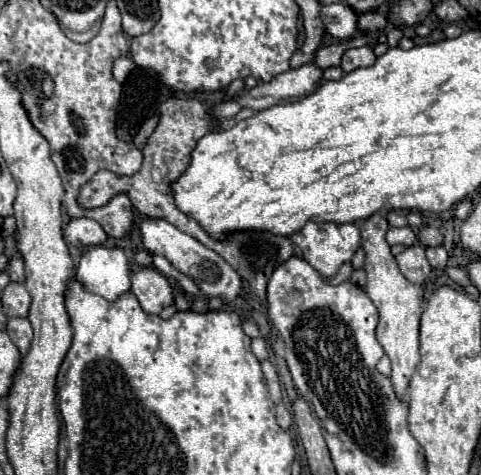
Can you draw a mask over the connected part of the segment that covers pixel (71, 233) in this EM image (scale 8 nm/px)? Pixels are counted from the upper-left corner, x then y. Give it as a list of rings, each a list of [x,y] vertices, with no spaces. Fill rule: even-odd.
[[[72,219],[64,231],[64,239],[70,245],[98,245],[106,241],[104,229],[94,221],[94,219]]]

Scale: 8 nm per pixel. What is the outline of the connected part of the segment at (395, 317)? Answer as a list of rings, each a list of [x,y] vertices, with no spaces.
[[[374,213],[372,217],[360,221],[360,231],[362,231],[362,247],[366,251],[364,269],[368,273],[364,291],[378,309],[380,319],[378,319],[378,327],[376,327],[376,339],[392,363],[390,381],[394,385],[396,397],[402,399],[406,395],[410,377],[416,371],[416,365],[420,361],[418,327],[420,327],[424,289],[418,285],[410,285],[410,281],[406,281],[406,277],[402,277],[402,273],[398,273],[398,265],[394,265],[390,245],[386,243],[388,221],[380,213]]]

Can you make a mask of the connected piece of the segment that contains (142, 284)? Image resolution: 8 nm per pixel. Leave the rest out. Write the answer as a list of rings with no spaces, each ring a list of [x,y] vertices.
[[[152,267],[132,273],[130,291],[138,297],[142,309],[146,313],[158,315],[164,307],[174,303],[174,295],[172,295],[172,287],[170,287],[168,279]]]

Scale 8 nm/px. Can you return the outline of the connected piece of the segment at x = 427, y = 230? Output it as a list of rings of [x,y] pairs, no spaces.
[[[422,227],[418,233],[418,241],[426,247],[434,247],[434,245],[442,245],[444,237],[436,227]]]

